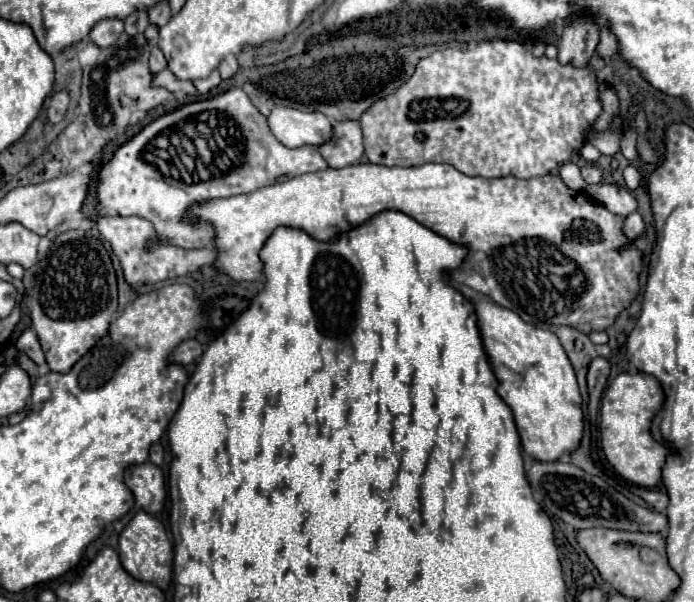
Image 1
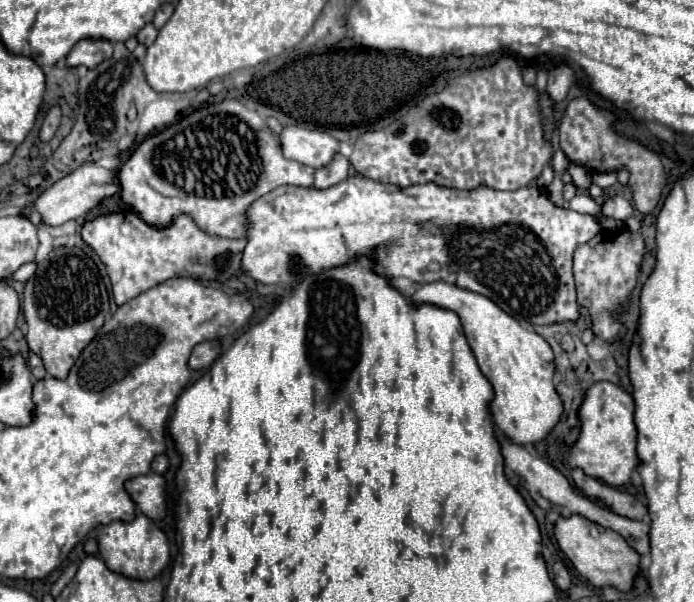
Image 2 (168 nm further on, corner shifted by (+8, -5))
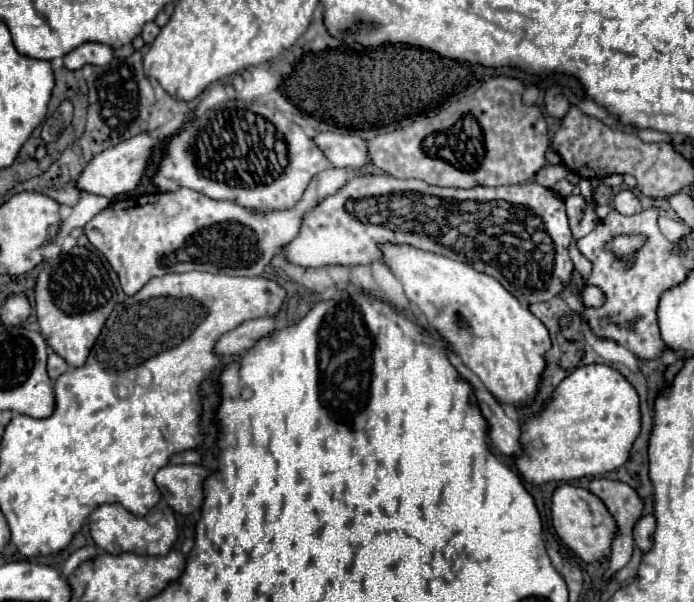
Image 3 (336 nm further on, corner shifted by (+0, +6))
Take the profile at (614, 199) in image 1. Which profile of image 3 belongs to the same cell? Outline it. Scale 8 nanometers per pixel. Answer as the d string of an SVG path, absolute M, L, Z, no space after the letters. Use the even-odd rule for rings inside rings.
M624 189L624 191L616 193L614 201L612 201L612 207L622 215L636 215L636 213L642 211L642 203L640 203L638 195L630 189Z

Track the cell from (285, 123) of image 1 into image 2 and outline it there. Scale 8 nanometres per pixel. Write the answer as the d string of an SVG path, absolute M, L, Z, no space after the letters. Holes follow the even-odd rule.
M284 126L278 134L282 152L286 158L302 162L312 168L326 166L334 152L338 152L338 140L326 132L302 128L302 126Z

